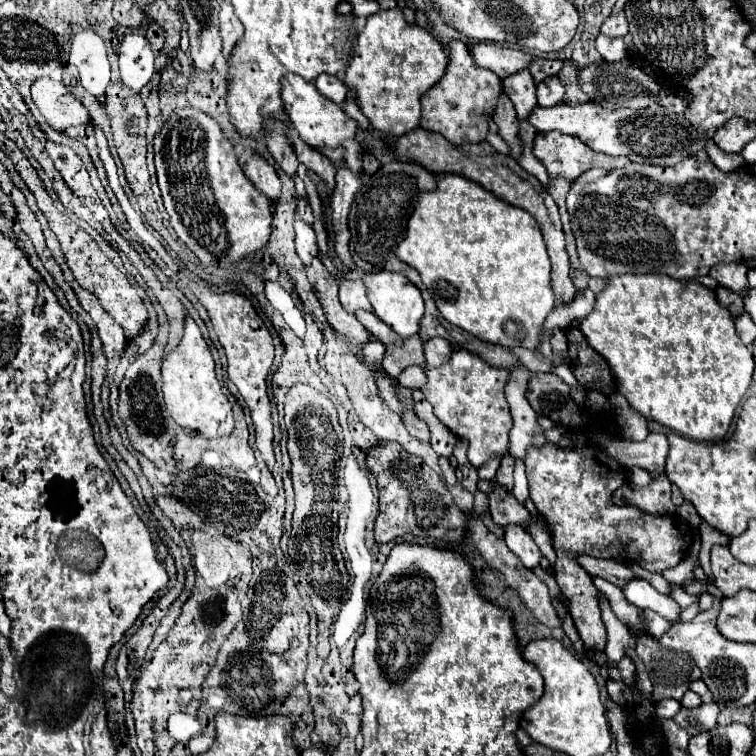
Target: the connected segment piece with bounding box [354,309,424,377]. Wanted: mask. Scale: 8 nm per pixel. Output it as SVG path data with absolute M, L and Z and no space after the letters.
M358 309L354 315L372 335L376 335L386 345L386 355L384 355L382 367L390 377L398 377L408 365L424 363L422 341L418 335L404 341L402 337L396 337L396 333L392 333L392 329L388 329L388 325L384 325L372 311Z

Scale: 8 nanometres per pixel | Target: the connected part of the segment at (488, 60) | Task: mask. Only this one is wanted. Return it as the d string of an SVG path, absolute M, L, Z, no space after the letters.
M490 41L472 43L472 45L468 45L468 51L470 51L476 67L490 69L500 79L504 79L532 63L532 57L528 53L522 53L522 51L516 51L510 47L502 47L498 43L490 43Z

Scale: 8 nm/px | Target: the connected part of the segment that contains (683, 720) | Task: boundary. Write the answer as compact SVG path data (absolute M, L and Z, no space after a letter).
M702 703L696 709L682 707L678 711L678 715L674 717L674 721L680 727L684 727L690 735L696 735L696 733L702 733L702 731L708 731L708 729L716 727L718 713L720 713L720 709L718 709L716 703Z

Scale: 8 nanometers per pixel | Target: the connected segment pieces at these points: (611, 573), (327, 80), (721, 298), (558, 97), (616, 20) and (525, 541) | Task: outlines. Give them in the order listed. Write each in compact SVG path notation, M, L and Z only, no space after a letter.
M576 553L574 559L576 559L576 561L580 563L580 567L582 567L584 571L588 571L590 575L598 575L598 577L602 577L602 579L618 585L618 587L626 585L626 583L634 577L634 573L632 573L628 567L624 567L622 563L618 563L618 561L598 559L598 557L590 557L590 555L586 555L586 553Z
M320 75L316 81L314 81L316 89L328 97L330 101L334 103L342 103L346 99L346 89L344 89L344 83L336 77L336 75Z
M716 287L716 299L722 307L726 307L734 317L744 313L744 303L742 303L742 297L726 287Z
M558 75L544 79L542 83L538 83L536 89L538 89L536 97L538 97L540 107L554 107L554 105L562 103L564 95L566 95L566 87Z
M618 13L618 15L610 15L604 23L602 23L602 29L600 29L604 35L608 37L624 37L628 33L628 21L624 17L624 13Z
M508 525L506 533L504 533L504 541L506 541L508 549L518 555L518 559L522 561L522 565L526 569L532 571L534 567L540 565L542 553L540 553L538 545L534 543L534 539L530 537L530 533L526 533L524 529L516 529L514 525Z

